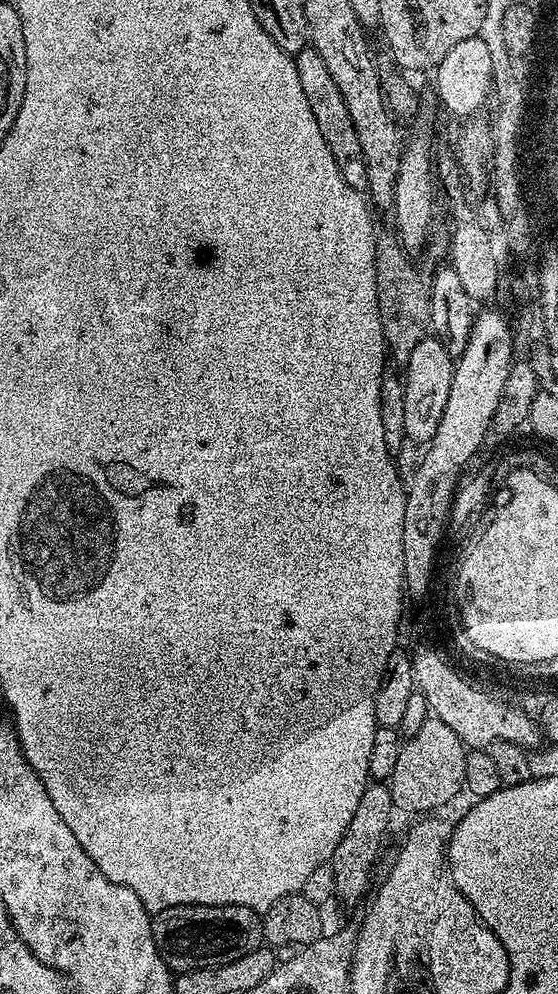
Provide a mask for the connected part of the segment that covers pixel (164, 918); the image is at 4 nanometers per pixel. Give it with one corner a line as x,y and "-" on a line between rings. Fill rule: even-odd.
179,904
167,908
152,916
152,933
154,946
158,946
158,954
176,974
199,968
217,968
226,962
234,962
234,958
242,958
242,954
258,950
264,944
264,922
261,913
233,904

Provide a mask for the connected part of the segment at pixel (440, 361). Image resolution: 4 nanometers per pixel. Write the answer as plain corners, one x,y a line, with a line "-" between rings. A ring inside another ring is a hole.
429,334
414,346
408,363
402,368
402,381
405,392
405,434
409,441
424,440
431,442
438,430
438,422
442,422
442,410
446,410
446,398
450,398
450,386
454,378
454,357
448,353
446,346
435,335

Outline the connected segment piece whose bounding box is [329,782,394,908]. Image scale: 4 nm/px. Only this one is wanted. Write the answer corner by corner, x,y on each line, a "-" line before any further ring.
382,782
369,783
361,801
358,802
357,809
354,810
354,816
346,832
342,834
342,839
334,848
334,854
329,860
335,880
335,897
348,908
354,907
364,894
367,895
366,884
370,870
378,858
392,815
394,809
391,789

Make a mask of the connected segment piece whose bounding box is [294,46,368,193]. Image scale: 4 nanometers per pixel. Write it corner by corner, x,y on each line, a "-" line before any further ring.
310,46
295,53
298,82
302,82
302,94
306,94
306,102
310,102
310,110
314,110
314,122
318,122
318,130
322,130
322,138
326,138
326,146
330,146
330,154
334,154
334,162
338,162
338,170
346,183
354,186
354,190
363,193
368,186
366,174
366,158
362,158
362,142
358,142
358,130
354,130
354,122
350,122
350,110
346,110
346,98
342,98
342,90
330,78
330,70
326,70
326,62

